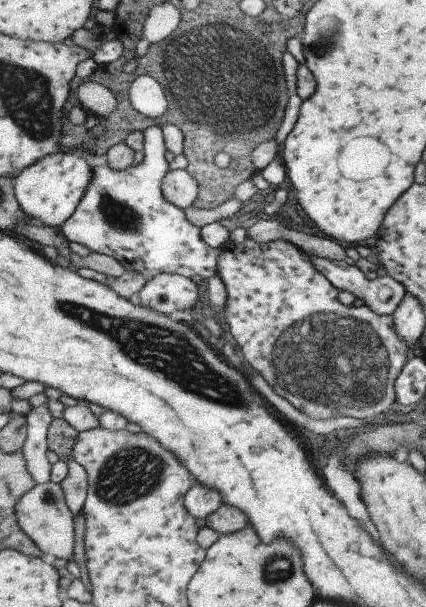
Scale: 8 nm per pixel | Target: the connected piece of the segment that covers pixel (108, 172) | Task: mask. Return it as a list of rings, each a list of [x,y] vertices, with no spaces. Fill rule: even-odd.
[[[151,125],[142,131],[142,161],[136,165],[117,172],[105,167],[95,169],[93,184],[85,192],[80,206],[73,216],[61,226],[62,234],[71,242],[86,246],[90,252],[99,252],[111,256],[129,270],[140,272],[150,281],[163,273],[178,274],[189,278],[213,278],[217,276],[222,248],[213,248],[202,236],[202,228],[193,226],[182,208],[174,205],[164,196],[164,178],[168,175],[169,162],[165,158],[168,148],[165,144],[163,129],[159,125]]]

